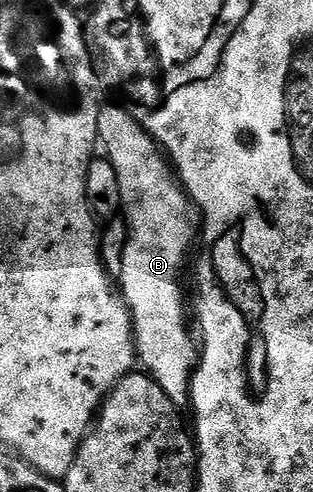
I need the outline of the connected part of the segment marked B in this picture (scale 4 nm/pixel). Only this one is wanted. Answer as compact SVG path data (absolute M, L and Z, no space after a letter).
M118 103L100 104L97 115L98 144L107 161L113 163L117 179L121 186L123 200L122 216L127 222L129 239L125 243L125 256L122 259L121 275L117 278L120 294L125 301L134 327L136 358L140 366L173 400L175 406L185 409L190 406L191 374L199 362L199 349L190 333L185 330L189 307L185 305L183 273L187 265L187 256L191 253L191 244L197 241L197 213L191 204L187 190L183 188L175 175L171 162L164 150L143 130L122 105Z

